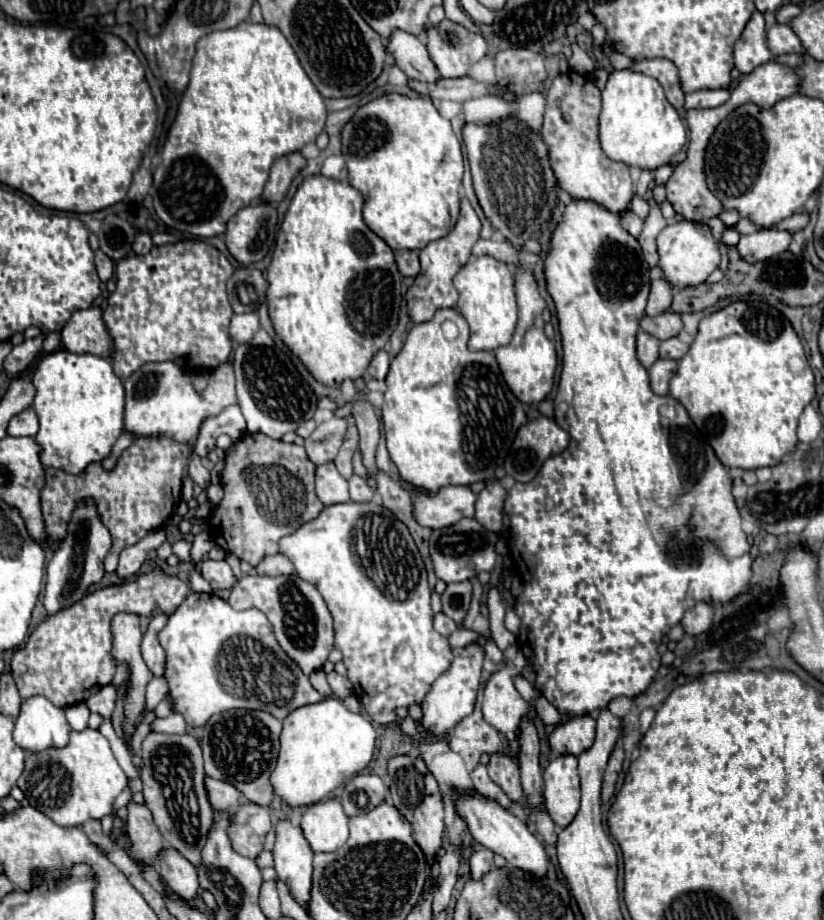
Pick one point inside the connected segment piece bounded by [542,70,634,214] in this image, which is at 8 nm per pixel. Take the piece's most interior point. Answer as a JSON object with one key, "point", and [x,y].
{"point":[570,130]}

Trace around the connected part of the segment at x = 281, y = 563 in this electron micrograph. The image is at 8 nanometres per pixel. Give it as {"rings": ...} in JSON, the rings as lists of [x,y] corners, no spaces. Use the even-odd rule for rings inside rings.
{"rings":[[[272,554],[262,558],[262,562],[256,566],[256,572],[260,576],[282,576],[282,574],[292,574],[294,566],[284,554]]]}

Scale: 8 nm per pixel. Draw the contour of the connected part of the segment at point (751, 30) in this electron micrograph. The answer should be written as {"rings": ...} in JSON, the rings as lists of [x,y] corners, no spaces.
{"rings":[[[754,10],[752,18],[748,20],[740,40],[734,46],[734,66],[742,72],[748,74],[756,66],[770,62],[772,54],[766,44],[766,26],[764,26],[764,16],[762,12]]]}

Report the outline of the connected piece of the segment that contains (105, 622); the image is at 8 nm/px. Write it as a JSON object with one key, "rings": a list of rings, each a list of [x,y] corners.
{"rings":[[[154,566],[150,572],[138,574],[134,580],[100,588],[92,594],[86,594],[76,604],[46,616],[28,636],[26,646],[16,650],[10,660],[20,696],[30,698],[40,694],[58,708],[88,700],[114,678],[116,660],[112,658],[112,616],[120,612],[152,616],[156,608],[170,616],[190,592],[192,590],[188,582],[166,574],[160,566]]]}

